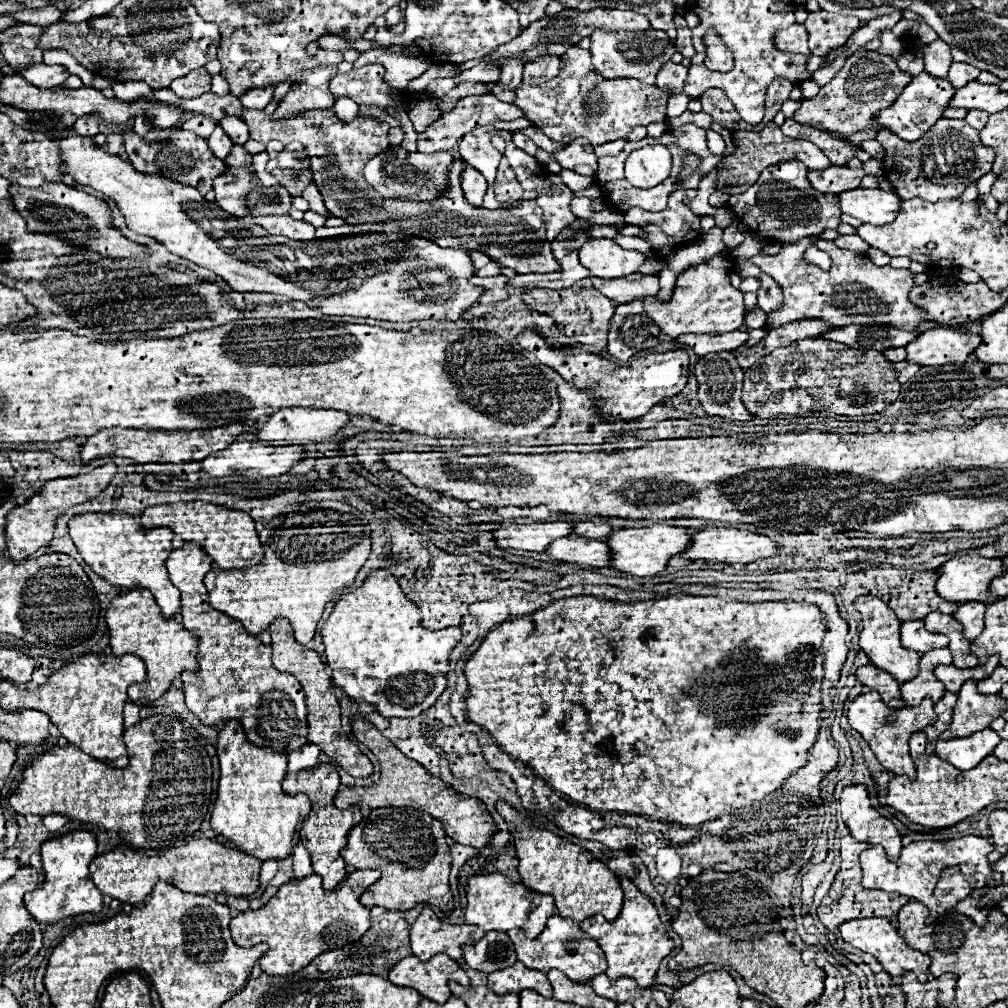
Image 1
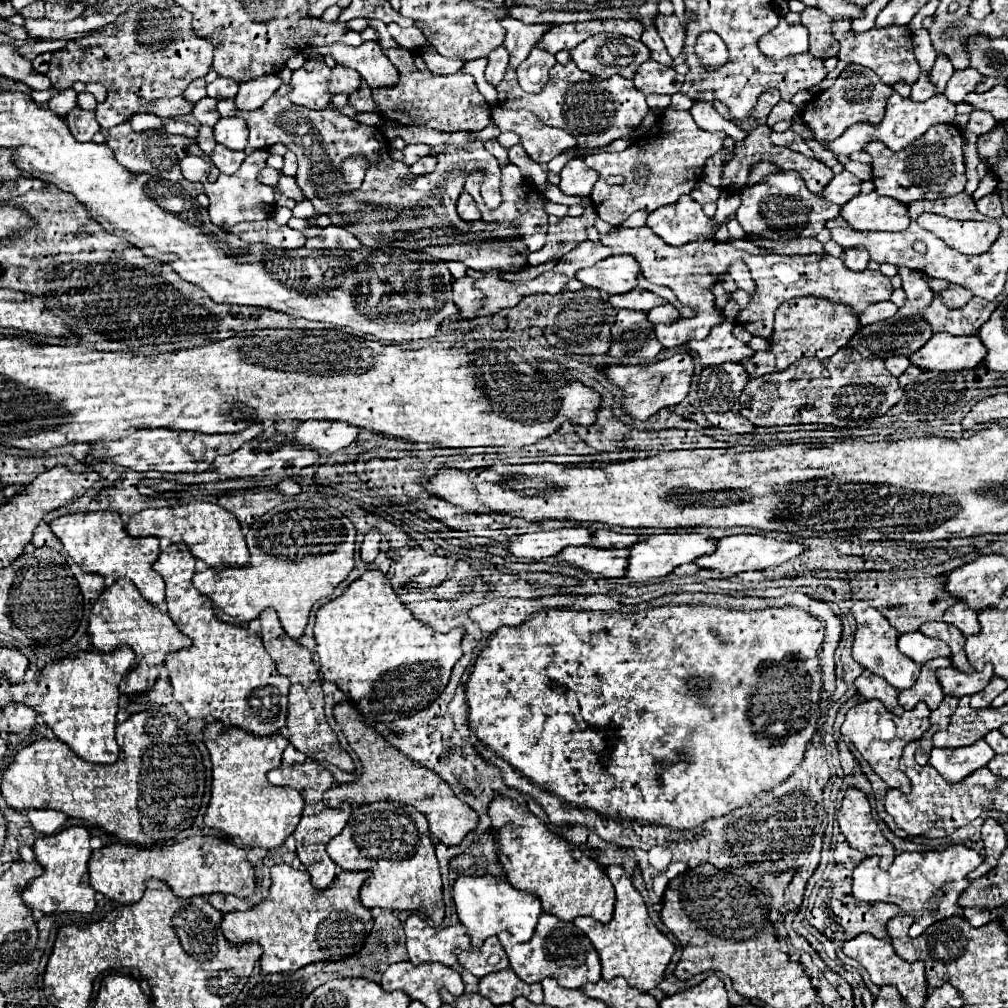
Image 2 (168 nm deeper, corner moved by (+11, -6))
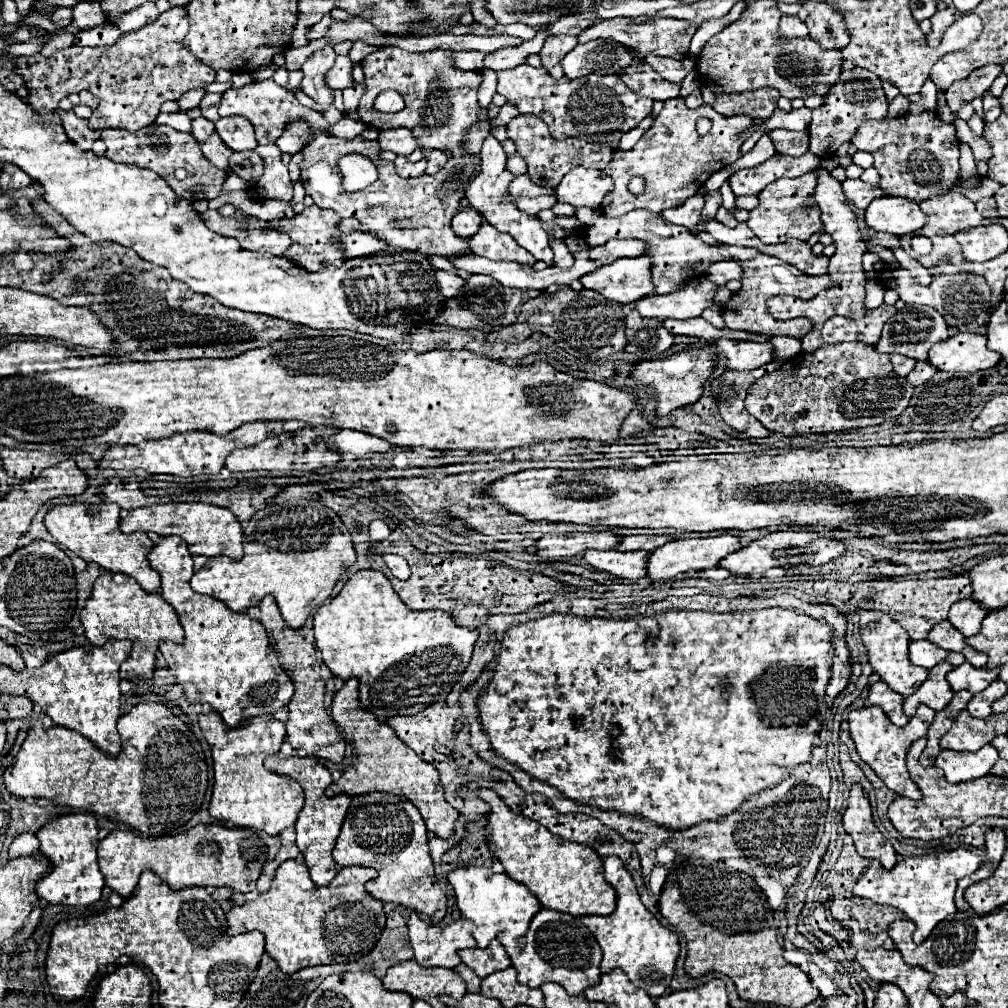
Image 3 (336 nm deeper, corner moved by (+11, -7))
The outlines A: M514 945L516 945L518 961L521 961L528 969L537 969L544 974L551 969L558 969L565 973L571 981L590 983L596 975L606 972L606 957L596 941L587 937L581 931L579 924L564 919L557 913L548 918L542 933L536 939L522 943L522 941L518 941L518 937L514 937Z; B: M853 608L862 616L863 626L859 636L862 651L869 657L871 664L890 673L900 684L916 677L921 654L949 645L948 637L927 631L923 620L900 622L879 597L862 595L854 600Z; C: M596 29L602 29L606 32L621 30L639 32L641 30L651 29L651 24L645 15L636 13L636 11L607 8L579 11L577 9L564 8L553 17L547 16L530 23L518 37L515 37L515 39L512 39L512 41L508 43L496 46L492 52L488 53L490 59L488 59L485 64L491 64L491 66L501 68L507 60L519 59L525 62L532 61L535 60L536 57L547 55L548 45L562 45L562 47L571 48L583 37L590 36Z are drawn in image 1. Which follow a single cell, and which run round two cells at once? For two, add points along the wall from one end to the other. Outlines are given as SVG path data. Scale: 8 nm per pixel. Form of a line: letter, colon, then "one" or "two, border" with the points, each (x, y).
A: one
B: two, border (901, 622), (898, 634), (899, 641), (904, 647), (921, 653)
C: one

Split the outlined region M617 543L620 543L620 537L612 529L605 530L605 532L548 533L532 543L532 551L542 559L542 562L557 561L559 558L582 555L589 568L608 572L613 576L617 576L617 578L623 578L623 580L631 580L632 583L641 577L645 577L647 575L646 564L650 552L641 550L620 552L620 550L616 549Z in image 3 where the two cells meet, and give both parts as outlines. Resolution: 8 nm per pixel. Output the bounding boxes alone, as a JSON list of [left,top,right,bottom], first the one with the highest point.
[[532,529,620,562],[582,549,650,583]]

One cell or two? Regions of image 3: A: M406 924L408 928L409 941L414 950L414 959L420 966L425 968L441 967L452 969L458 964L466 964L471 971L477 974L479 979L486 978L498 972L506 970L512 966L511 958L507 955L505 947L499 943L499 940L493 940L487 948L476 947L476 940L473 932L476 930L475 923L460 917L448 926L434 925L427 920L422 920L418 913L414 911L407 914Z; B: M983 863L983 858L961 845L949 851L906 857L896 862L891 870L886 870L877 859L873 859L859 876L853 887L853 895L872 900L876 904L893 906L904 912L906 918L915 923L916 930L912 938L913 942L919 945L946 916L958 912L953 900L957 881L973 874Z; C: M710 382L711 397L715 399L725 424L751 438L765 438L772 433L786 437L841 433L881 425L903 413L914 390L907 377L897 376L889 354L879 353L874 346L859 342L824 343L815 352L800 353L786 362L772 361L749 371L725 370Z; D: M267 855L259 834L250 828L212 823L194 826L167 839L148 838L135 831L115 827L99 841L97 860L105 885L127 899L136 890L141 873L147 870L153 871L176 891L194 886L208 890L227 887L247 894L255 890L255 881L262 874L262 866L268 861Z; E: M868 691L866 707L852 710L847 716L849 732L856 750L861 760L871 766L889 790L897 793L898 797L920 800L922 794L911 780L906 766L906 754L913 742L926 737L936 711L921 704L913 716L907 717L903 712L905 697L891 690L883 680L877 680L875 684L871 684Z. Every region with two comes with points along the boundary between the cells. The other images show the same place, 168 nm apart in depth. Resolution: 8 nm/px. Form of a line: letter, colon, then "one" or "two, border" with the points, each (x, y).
A: two, border (475, 947), (463, 948), (458, 952), (462, 962)
B: one
C: two, border (784, 363), (776, 370), (759, 377), (746, 390), (743, 401), (746, 410), (771, 433)
D: one
E: two, border (867, 704), (877, 705), (899, 726), (905, 723), (909, 717)

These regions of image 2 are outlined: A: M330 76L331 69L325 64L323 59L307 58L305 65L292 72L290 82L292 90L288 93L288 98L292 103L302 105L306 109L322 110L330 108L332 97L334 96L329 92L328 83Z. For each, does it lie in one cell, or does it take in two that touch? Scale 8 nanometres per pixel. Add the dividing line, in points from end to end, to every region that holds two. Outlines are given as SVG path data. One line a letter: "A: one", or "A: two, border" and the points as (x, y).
A: one

